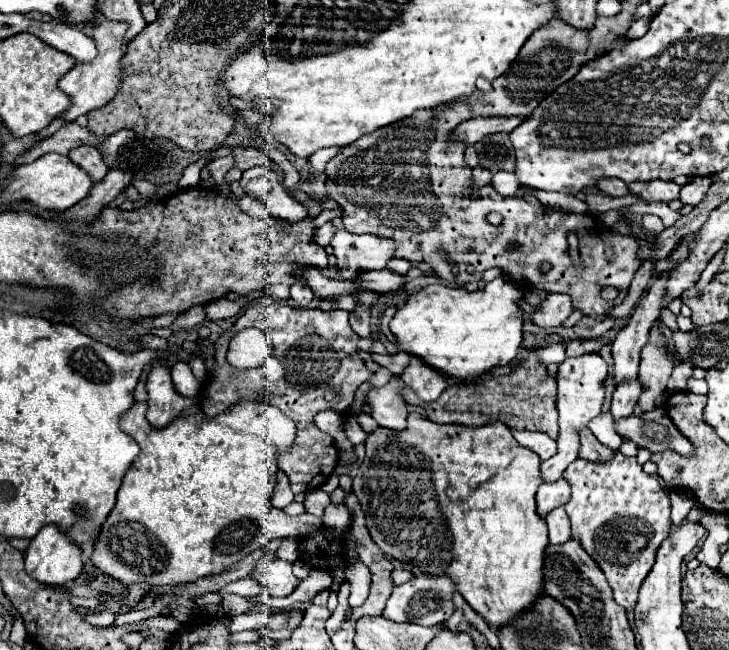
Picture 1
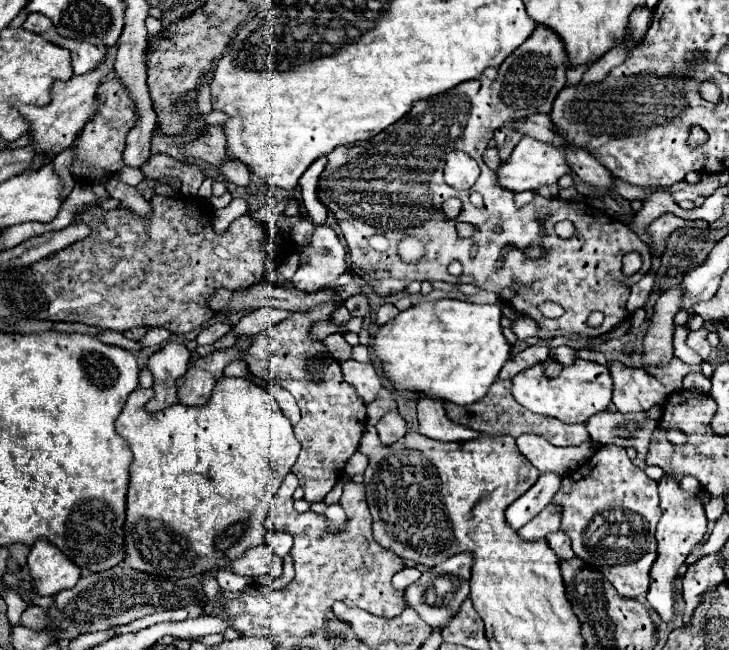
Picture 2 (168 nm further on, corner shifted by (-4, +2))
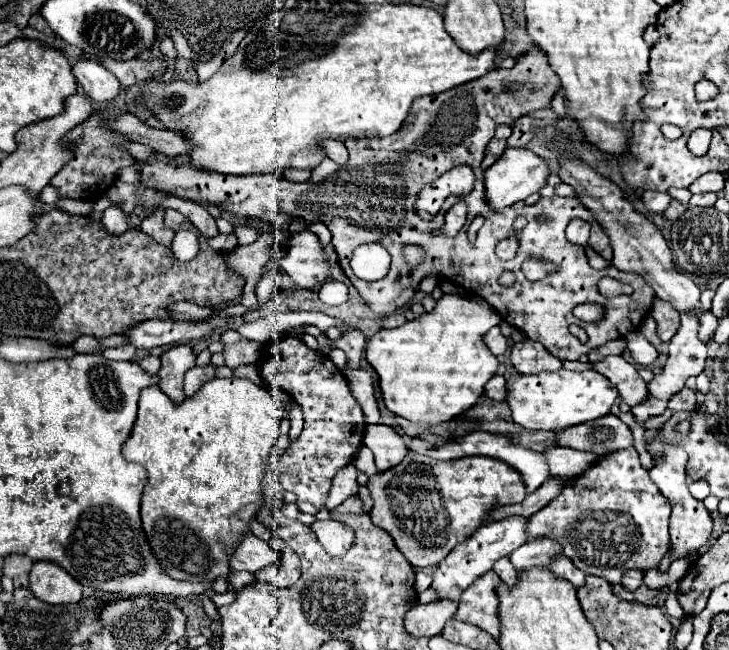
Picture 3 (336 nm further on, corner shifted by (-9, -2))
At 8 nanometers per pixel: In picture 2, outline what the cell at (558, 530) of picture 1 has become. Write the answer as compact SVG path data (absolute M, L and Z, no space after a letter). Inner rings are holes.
M558 530L558 532L554 532L554 534L548 534L548 536L546 536L546 542L548 542L548 546L556 552L556 556L558 556L560 560L570 560L570 558L574 556L574 552L572 552L572 548L570 548L570 540L568 540L568 536L566 536L562 530Z

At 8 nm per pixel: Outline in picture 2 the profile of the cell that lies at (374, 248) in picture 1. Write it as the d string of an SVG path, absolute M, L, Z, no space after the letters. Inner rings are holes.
M316 226L310 240L302 248L296 248L296 250L298 250L300 266L298 266L292 282L302 292L316 292L320 286L336 280L348 268L348 264L346 264L346 254L348 252L346 252L346 248L342 248L342 242L336 236L336 232L328 226Z

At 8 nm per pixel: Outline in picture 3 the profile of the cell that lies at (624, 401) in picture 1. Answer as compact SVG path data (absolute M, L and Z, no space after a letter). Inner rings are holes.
M607 356L595 364L595 370L611 380L611 384L619 390L621 402L629 408L649 400L647 382L639 376L637 366L627 362L623 356Z

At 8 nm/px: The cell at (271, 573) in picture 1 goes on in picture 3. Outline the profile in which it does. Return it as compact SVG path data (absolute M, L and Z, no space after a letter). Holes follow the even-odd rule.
M249 534L241 542L241 548L237 548L237 552L233 554L231 568L247 570L247 572L255 574L257 570L273 566L277 562L279 562L279 554L267 542L263 542L257 536Z

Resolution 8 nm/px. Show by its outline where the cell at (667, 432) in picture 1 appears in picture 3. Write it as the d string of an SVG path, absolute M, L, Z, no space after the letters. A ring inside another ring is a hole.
M607 414L589 424L577 424L573 428L557 430L559 446L569 446L575 450L591 450L599 456L605 452L615 452L633 446L631 428L621 422L619 416Z

